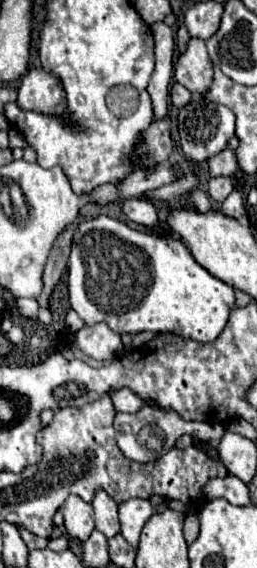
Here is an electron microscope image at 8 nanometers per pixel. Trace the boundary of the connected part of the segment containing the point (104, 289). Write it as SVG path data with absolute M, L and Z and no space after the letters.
M107 215L95 217L95 219L87 219L81 221L73 233L73 245L71 245L71 255L69 255L69 277L67 277L67 285L69 285L69 303L71 307L79 313L79 317L85 321L85 325L93 325L93 323L107 323L113 331L117 333L139 333L139 331L153 331L153 333L173 333L185 339L195 339L195 341L215 341L221 333L221 329L225 327L229 313L235 309L235 289L227 283L223 283L221 279L213 277L209 271L205 271L189 253L189 249L185 247L185 243L181 240L172 238L171 236L149 235L149 233L141 233L135 231L131 227L127 227L121 221L115 221Z

